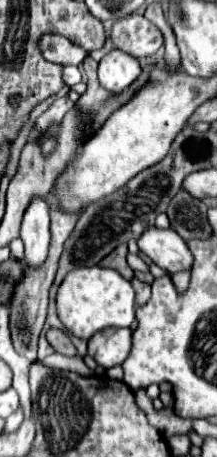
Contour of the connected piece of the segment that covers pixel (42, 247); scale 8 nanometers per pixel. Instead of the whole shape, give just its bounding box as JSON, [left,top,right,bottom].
[20,199,50,269]

